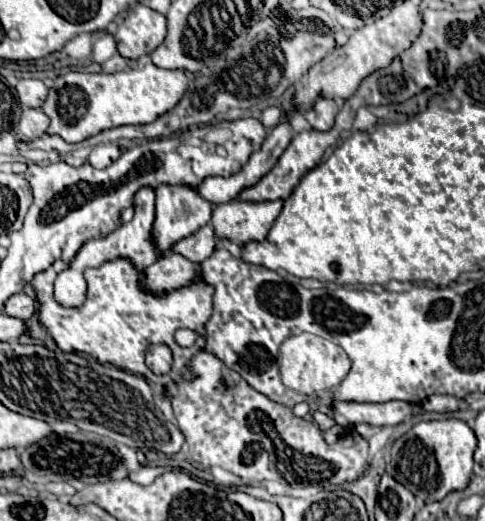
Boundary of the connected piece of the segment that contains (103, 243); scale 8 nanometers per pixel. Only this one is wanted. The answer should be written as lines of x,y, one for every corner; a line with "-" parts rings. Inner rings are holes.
141,187
135,193
135,217
129,223
121,223
115,231
111,231
111,235
103,237
103,239
89,239
87,243
83,243
83,247
77,251
75,259
71,259
71,263
67,265
65,273
75,273
77,277
81,277
81,273
87,267
99,267
105,261
117,259
117,257
127,257
133,261
133,265
143,271
145,267
149,267
159,255
151,243
151,227
153,227
153,219
155,219
155,193
151,187

